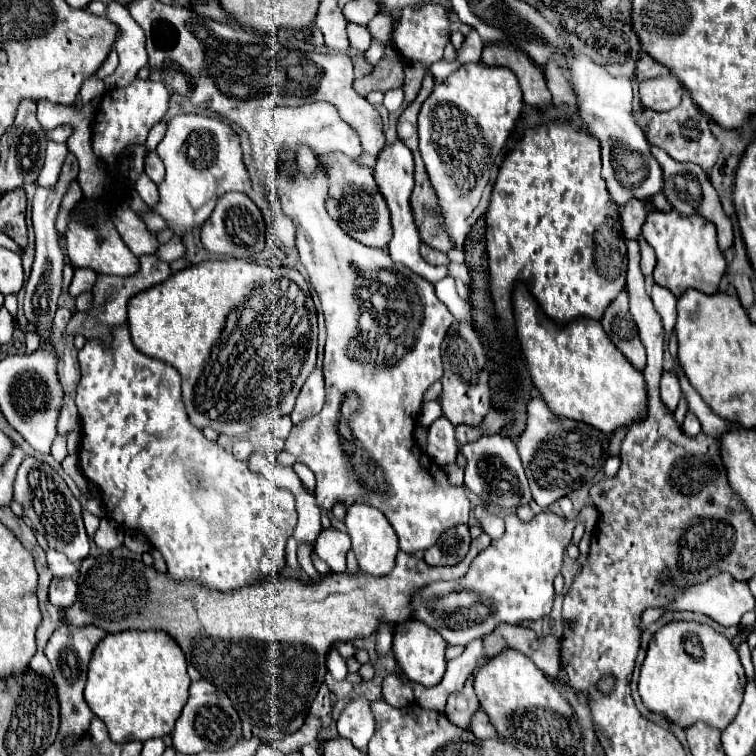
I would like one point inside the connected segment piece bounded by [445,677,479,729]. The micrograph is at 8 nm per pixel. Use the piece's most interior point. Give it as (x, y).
(460, 707)

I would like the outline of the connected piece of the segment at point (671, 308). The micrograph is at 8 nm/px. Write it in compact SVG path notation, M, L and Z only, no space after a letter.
M653 285L653 291L651 291L651 297L653 297L653 305L661 317L661 323L663 323L663 329L667 333L673 333L675 329L675 319L677 319L677 313L675 313L675 305L677 305L677 299L673 293L669 293L669 289L661 287L661 285Z

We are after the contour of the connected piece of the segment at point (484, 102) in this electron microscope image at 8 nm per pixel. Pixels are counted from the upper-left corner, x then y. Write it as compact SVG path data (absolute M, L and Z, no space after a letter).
M479 61L461 65L439 83L419 111L419 151L431 185L439 195L445 227L457 249L463 249L469 231L467 217L477 207L493 161L503 149L521 109L523 97L511 69L489 67Z

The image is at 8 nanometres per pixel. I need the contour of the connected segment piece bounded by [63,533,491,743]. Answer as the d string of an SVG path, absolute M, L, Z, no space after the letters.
M489 535L473 539L473 545L465 561L453 567L429 567L423 559L399 551L397 565L393 573L385 577L373 577L369 573L329 573L317 581L301 581L299 577L267 577L259 583L239 587L233 591L209 589L197 581L175 581L169 573L161 573L153 567L143 565L143 561L125 557L85 557L79 569L79 591L77 601L63 611L63 619L73 625L97 625L105 633L117 631L163 631L177 641L185 653L187 663L191 663L203 679L211 681L227 693L233 701L241 723L243 737L259 737L263 743L273 741L275 735L295 733L307 719L309 707L325 681L327 667L321 665L327 659L329 647L335 641L353 641L371 637L381 629L381 625L395 625L409 621L413 617L413 595L435 581L463 579L469 571L473 559L487 549L491 543Z

